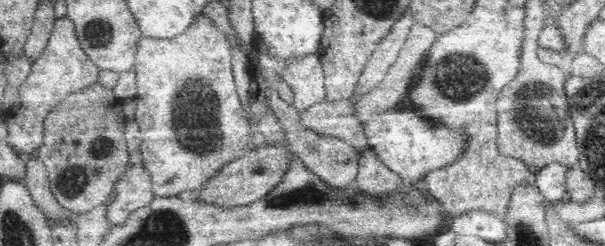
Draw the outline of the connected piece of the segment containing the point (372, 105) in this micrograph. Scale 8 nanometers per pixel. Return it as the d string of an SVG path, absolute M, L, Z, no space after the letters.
M414 23L411 27L410 33L406 38L406 43L400 51L400 57L396 59L396 63L390 67L388 73L384 76L384 79L380 81L380 85L376 84L376 87L372 88L370 93L364 94L356 103L356 118L362 122L367 122L372 116L381 114L382 112L388 111L400 104L404 95L408 93L410 89L410 83L412 79L418 75L418 71L422 69L422 63L430 51L430 47L434 45L436 41L436 33L429 27L422 25L421 23Z

